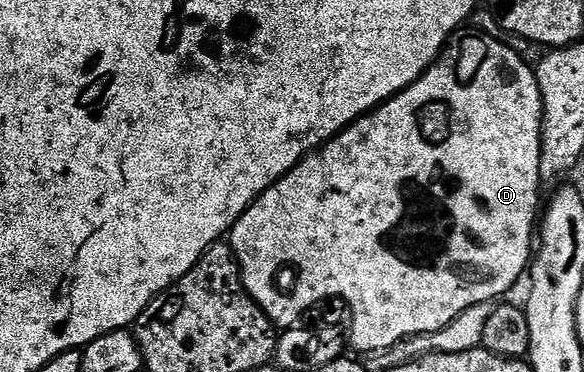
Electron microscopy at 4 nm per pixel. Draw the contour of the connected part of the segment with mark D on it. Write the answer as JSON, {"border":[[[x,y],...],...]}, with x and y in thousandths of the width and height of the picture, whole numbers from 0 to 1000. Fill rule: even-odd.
{"border":[[[798,91],[779,99],[776,108],[764,116],[764,132],[757,137],[736,180],[728,188],[719,204],[719,215],[712,215],[699,237],[687,242],[676,263],[666,263],[663,274],[656,274],[652,285],[646,285],[642,296],[625,306],[613,325],[604,328],[596,347],[582,352],[580,360],[567,382],[558,382],[546,392],[543,403],[526,414],[517,433],[509,435],[478,489],[466,495],[452,519],[438,535],[418,573],[408,583],[408,599],[394,616],[390,632],[390,656],[401,672],[401,685],[408,691],[408,715],[414,723],[414,761],[418,774],[432,796],[432,806],[443,828],[447,828],[462,863],[476,882],[503,882],[512,874],[510,852],[515,844],[529,839],[536,823],[545,823],[550,812],[558,812],[563,801],[587,801],[599,820],[599,898],[596,887],[596,919],[601,933],[608,930],[615,941],[611,949],[620,957],[649,952],[664,935],[671,935],[678,925],[685,925],[693,909],[711,909],[714,898],[745,898],[748,887],[759,887],[767,871],[774,871],[774,860],[781,860],[781,849],[788,849],[788,839],[795,839],[801,828],[818,823],[824,812],[844,815],[846,801],[853,801],[858,790],[866,790],[887,755],[896,755],[897,739],[902,734],[904,718],[911,702],[911,675],[918,661],[918,599],[925,586],[925,543],[921,554],[921,508],[932,500],[928,465],[925,462],[925,430],[928,427],[928,261],[925,258],[925,226],[914,202],[916,180],[908,177],[878,134],[873,124],[865,124],[853,102],[844,102],[839,91]]]}

